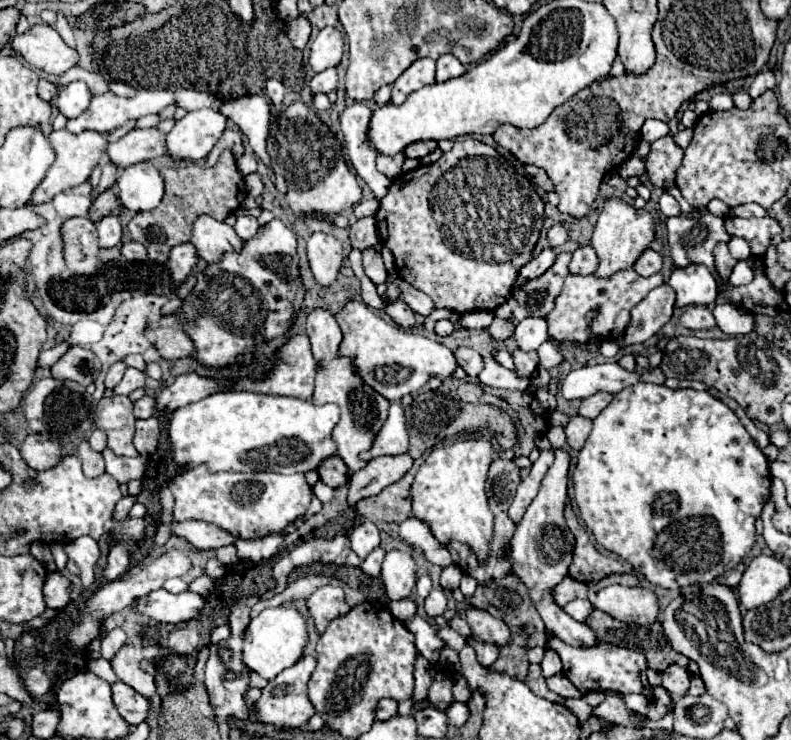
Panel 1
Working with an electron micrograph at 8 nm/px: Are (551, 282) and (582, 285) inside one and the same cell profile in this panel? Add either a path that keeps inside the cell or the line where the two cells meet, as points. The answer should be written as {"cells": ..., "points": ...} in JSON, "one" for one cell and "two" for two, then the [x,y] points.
{"cells":"two","points":[[544,319],[553,310],[554,301],[556,301],[557,296],[561,293],[566,277],[570,273]]}

